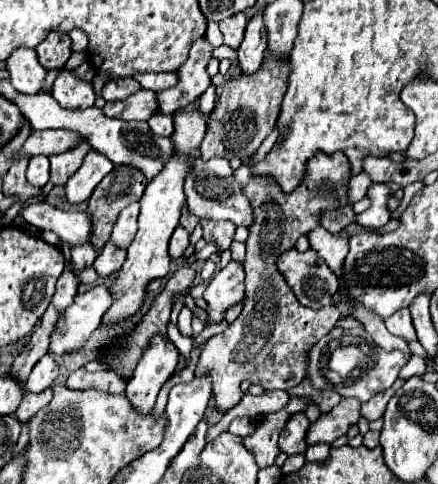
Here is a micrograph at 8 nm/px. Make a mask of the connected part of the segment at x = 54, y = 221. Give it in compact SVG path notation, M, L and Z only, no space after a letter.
M33 203L21 211L25 221L37 229L53 231L71 247L91 245L93 223L89 211L63 211L49 203Z

